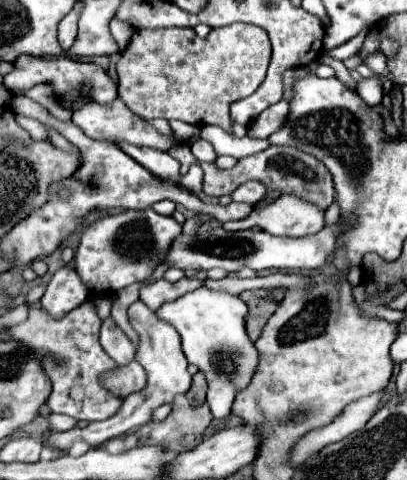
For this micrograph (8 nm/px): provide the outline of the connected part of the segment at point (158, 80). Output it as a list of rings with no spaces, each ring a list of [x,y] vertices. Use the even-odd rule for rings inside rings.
[[[232,23],[220,29],[212,29],[206,39],[200,39],[194,29],[140,29],[134,31],[126,51],[122,53],[118,71],[118,97],[130,111],[142,119],[178,119],[192,125],[220,125],[230,133],[230,105],[252,95],[266,77],[270,65],[270,39],[268,33],[256,25]]]

